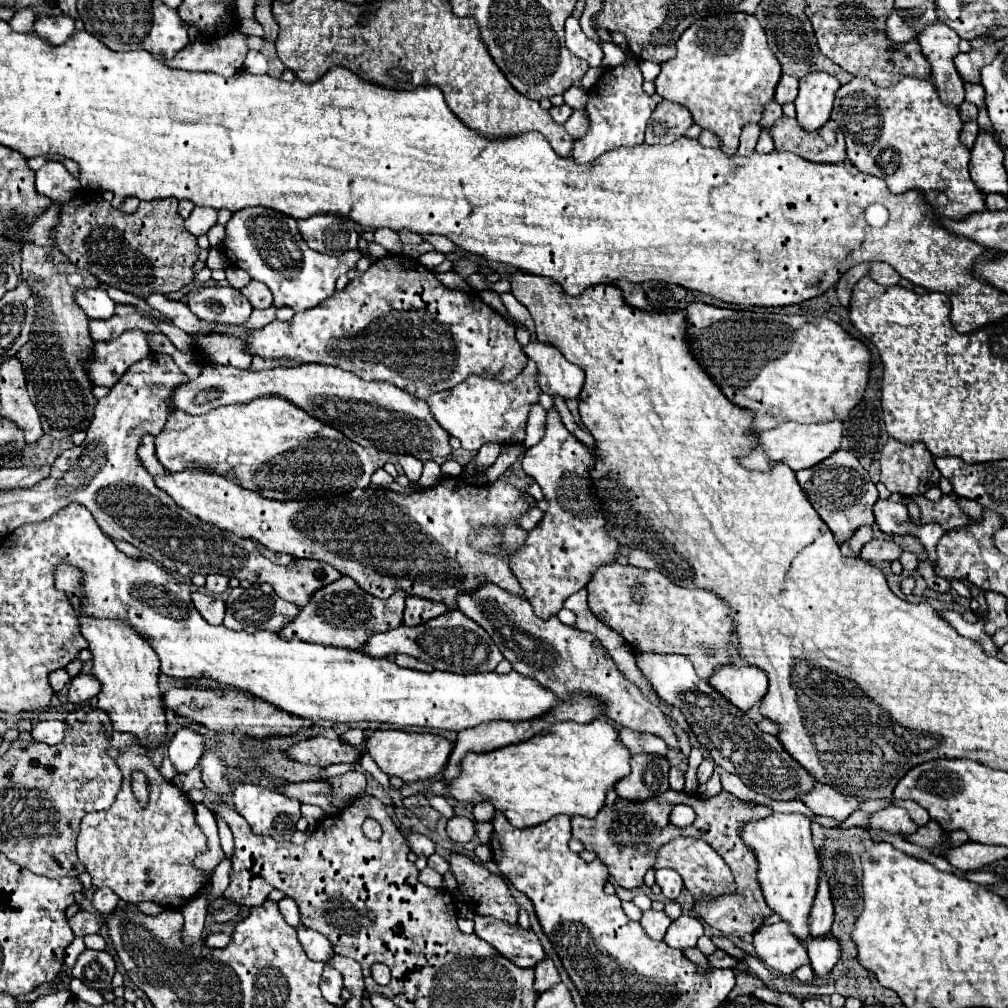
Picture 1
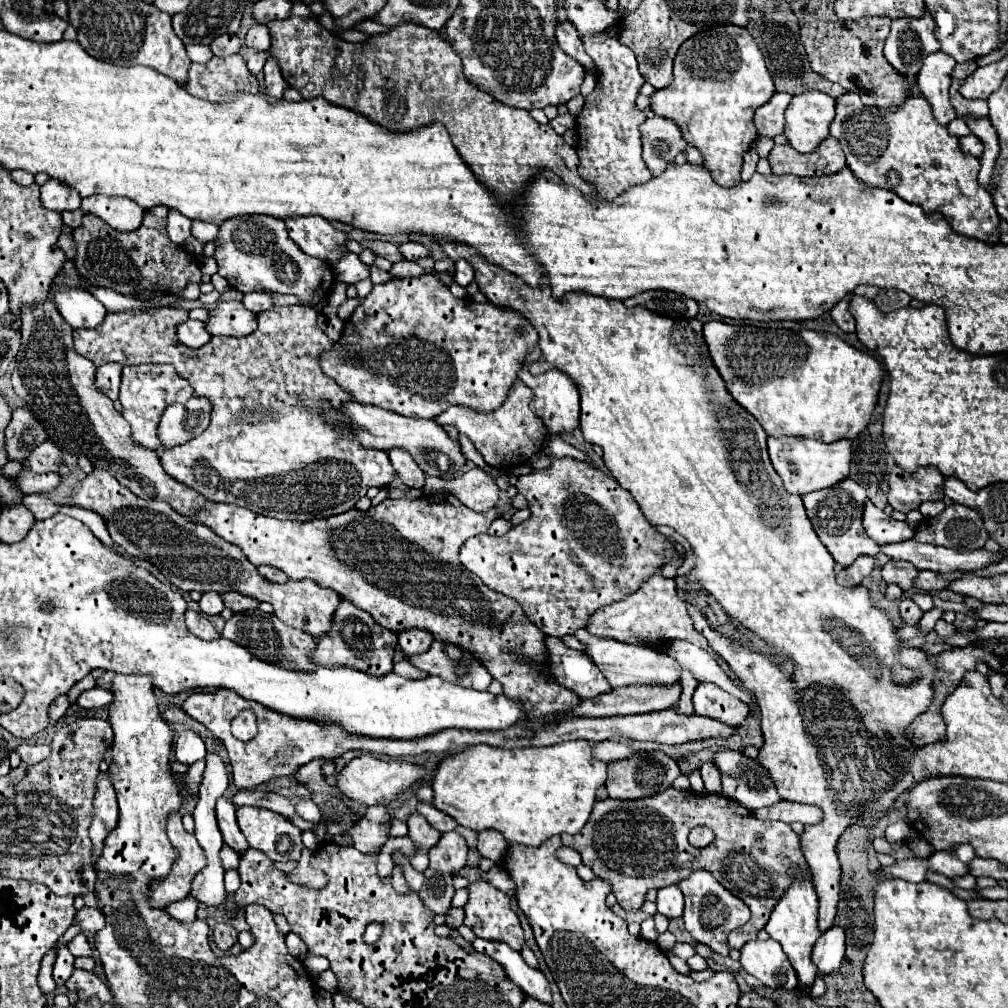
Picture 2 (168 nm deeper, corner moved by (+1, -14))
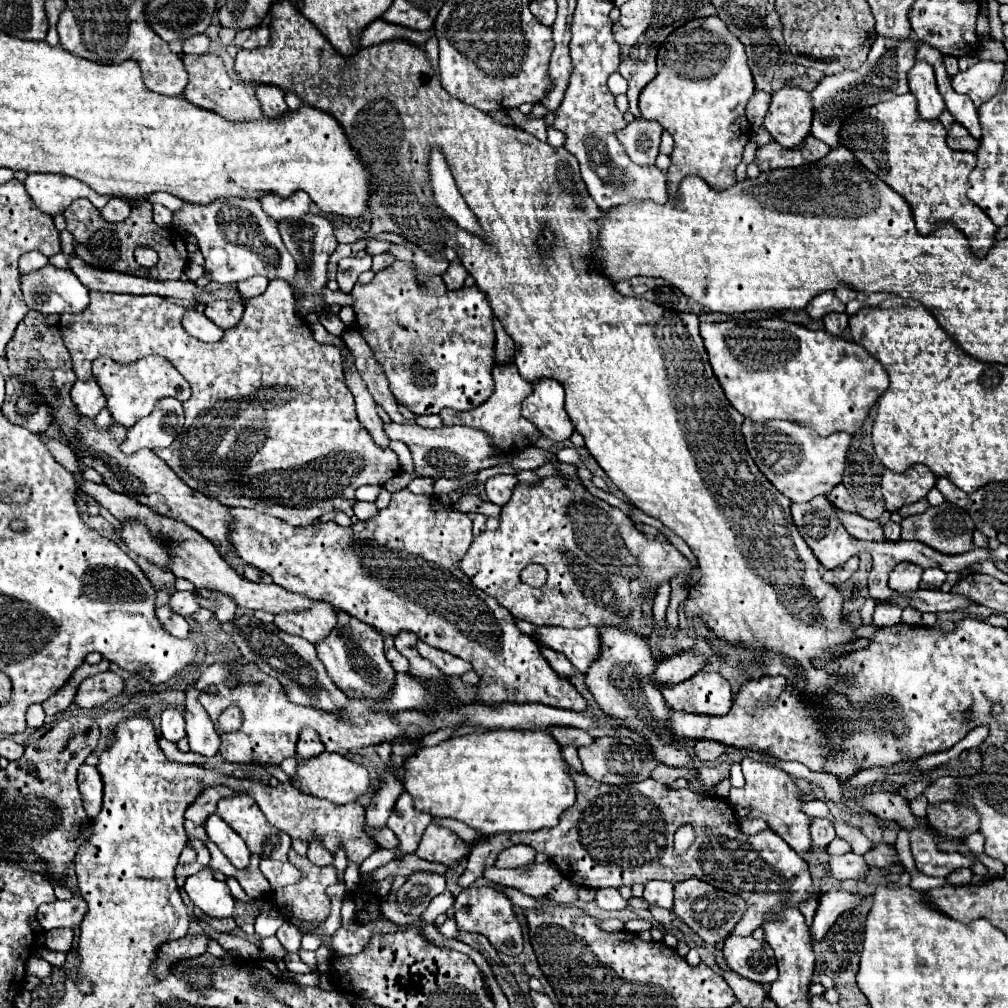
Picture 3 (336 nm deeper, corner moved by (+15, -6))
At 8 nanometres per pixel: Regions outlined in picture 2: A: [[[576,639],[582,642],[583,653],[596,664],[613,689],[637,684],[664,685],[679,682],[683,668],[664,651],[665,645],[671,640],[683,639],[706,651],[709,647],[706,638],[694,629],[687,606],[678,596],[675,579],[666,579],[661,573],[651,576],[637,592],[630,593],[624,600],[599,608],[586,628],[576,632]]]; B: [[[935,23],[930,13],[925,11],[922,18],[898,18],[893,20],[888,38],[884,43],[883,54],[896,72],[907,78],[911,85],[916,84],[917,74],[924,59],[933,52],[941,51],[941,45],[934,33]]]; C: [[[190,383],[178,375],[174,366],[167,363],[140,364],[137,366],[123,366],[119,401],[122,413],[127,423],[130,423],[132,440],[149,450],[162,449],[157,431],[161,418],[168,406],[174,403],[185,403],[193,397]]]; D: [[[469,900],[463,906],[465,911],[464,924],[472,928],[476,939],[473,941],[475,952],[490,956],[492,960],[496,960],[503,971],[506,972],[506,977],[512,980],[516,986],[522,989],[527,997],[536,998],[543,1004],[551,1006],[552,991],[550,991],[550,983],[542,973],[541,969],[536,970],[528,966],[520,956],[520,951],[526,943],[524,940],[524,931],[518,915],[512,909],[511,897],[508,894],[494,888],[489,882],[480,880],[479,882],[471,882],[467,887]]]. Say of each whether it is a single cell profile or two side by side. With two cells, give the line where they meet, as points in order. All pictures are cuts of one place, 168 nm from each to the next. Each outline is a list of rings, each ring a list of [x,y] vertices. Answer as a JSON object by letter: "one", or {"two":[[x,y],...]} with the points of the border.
{"A":{"two":[[585,628],[591,634],[602,638],[663,650]]},"B":"one","C":"one","D":{"two":[[476,937],[502,940],[519,952]]}}

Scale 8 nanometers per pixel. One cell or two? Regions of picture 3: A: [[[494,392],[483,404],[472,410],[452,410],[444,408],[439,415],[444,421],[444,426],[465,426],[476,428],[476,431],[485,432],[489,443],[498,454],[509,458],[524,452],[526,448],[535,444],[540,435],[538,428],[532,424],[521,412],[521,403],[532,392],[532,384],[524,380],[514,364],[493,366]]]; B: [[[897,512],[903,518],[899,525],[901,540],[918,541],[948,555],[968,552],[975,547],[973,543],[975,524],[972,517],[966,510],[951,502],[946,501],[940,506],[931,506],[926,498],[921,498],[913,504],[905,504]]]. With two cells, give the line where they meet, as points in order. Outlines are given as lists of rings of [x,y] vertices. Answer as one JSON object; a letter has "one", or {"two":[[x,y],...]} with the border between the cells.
{"A":"one","B":{"two":[[930,506],[924,511],[903,518]]}}

